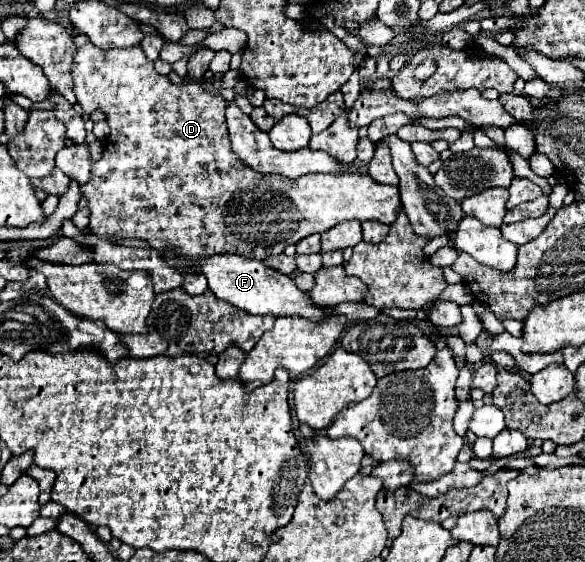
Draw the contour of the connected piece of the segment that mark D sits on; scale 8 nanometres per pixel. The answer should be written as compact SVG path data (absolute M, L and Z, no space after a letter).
M85 43L73 57L73 83L83 111L103 111L111 127L105 153L93 163L89 183L81 187L81 195L89 203L89 229L97 237L135 237L147 241L157 251L165 251L173 243L177 255L189 255L189 259L233 253L263 261L269 255L283 253L285 243L295 245L313 233L329 231L337 223L369 219L391 225L403 211L399 187L381 185L369 173L305 175L291 181L249 169L231 151L223 113L227 101L205 91L197 81L185 79L181 85L173 85L169 77L155 71L153 61L145 57L141 47L103 51L93 43Z

